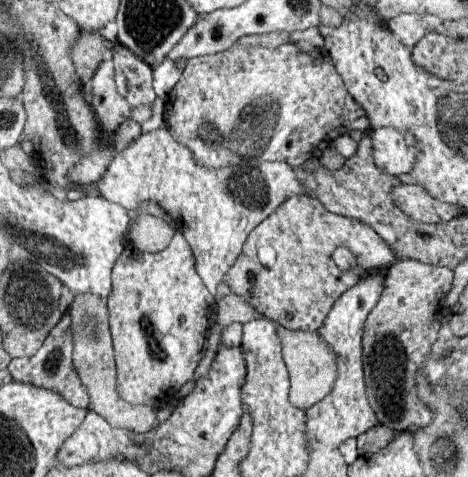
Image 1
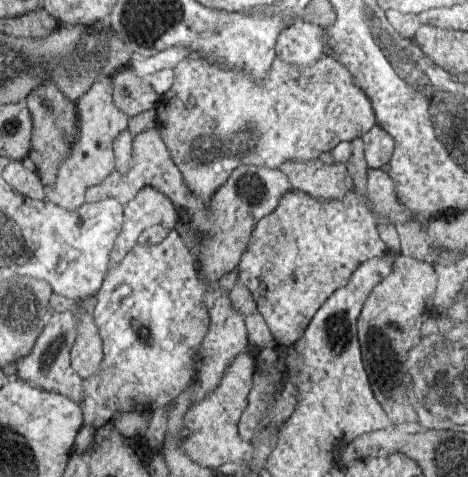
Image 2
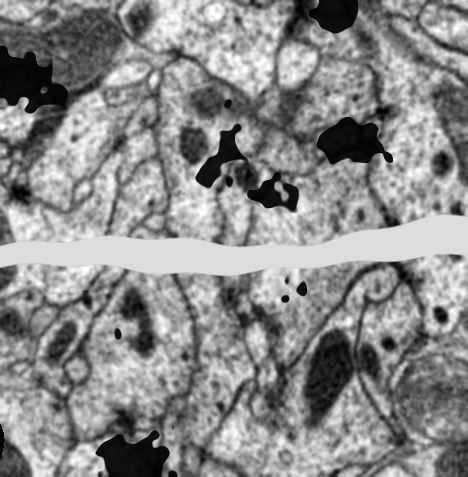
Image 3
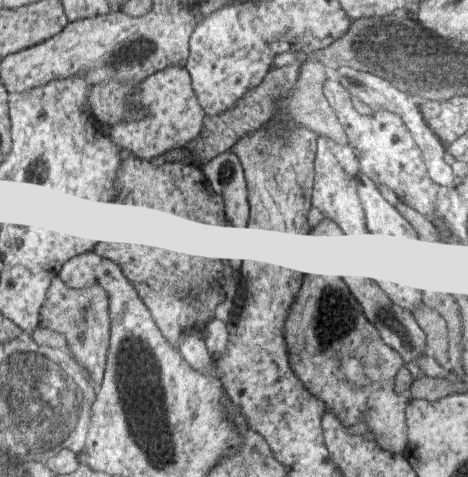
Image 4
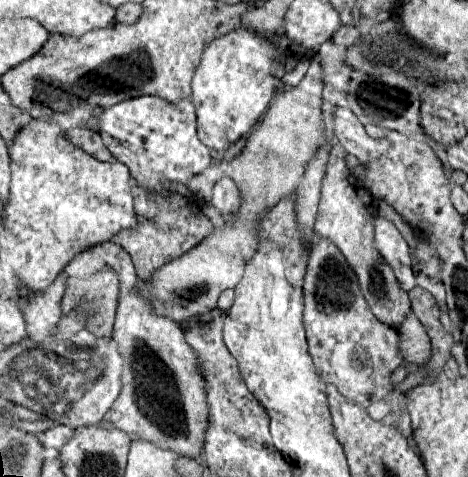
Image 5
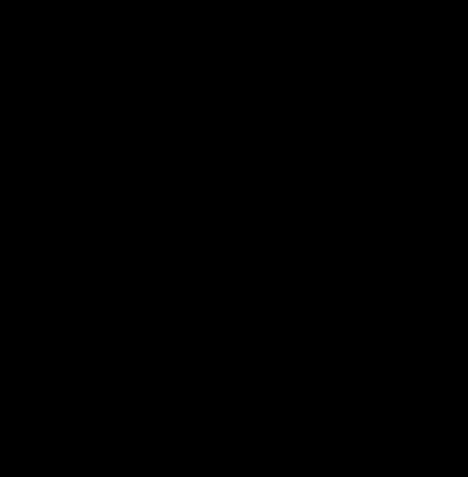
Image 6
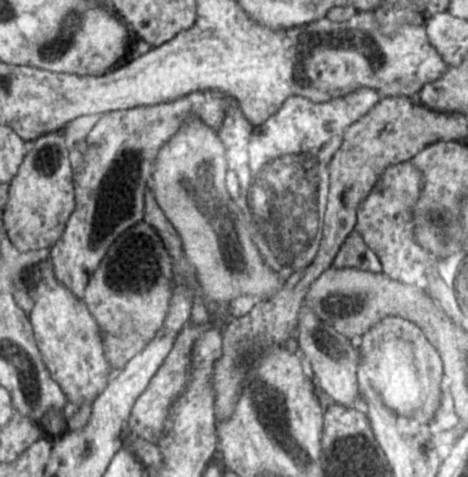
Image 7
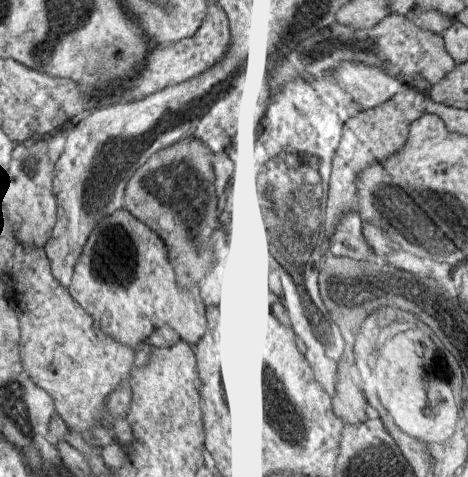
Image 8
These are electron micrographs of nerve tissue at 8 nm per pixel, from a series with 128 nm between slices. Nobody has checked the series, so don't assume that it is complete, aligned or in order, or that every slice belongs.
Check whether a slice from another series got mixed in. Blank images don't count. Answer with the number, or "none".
none

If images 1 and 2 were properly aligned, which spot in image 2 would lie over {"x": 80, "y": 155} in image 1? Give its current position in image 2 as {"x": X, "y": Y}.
{"x": 83, "y": 163}

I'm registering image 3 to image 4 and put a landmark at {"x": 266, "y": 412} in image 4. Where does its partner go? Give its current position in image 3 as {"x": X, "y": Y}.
{"x": 210, "y": 409}

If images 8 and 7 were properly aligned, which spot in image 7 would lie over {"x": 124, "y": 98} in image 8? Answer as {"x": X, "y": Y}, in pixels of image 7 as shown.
{"x": 132, "y": 101}

